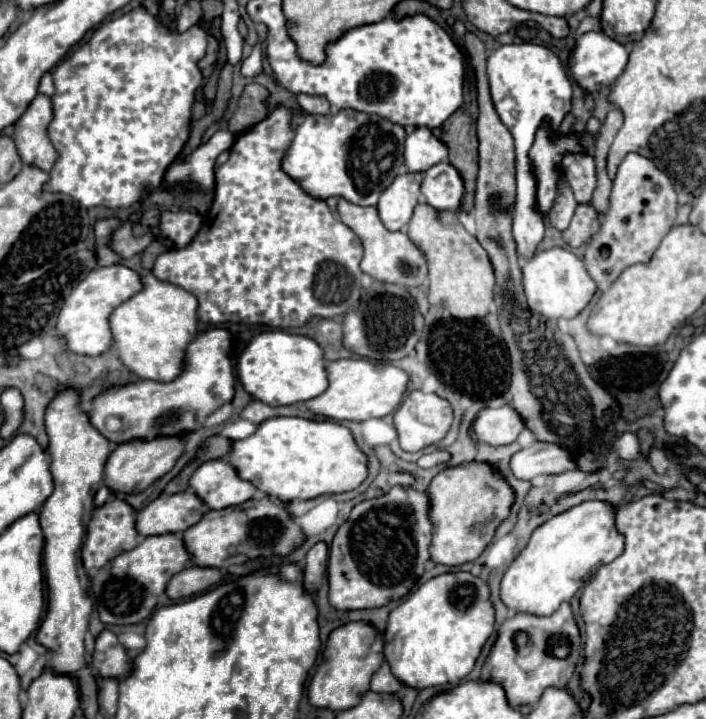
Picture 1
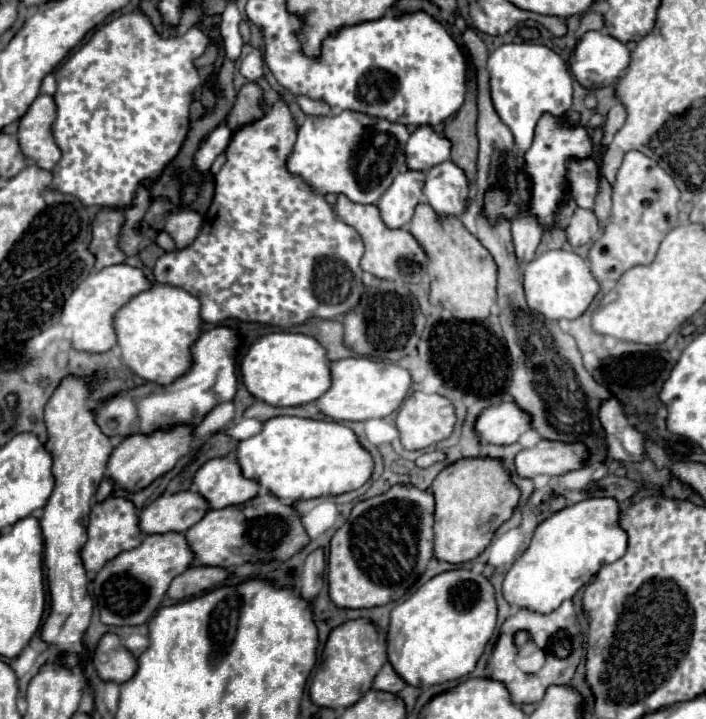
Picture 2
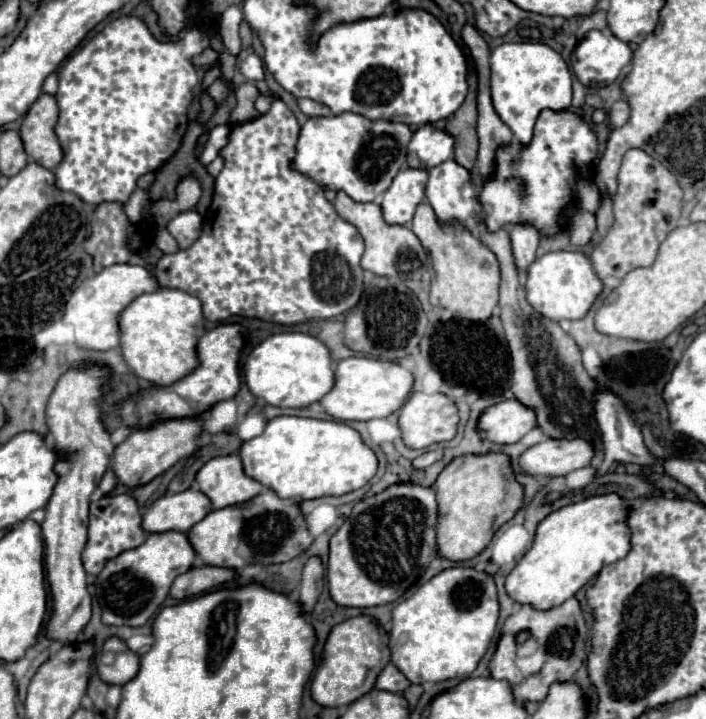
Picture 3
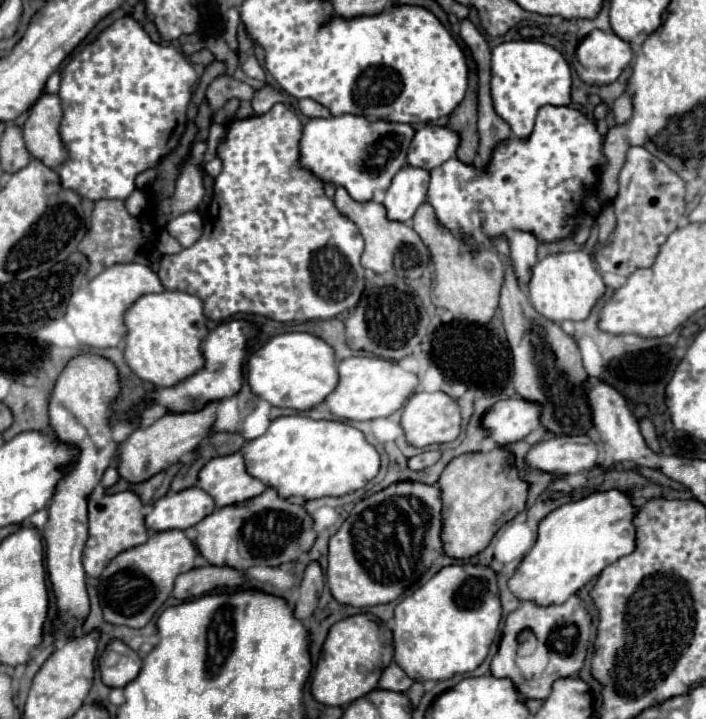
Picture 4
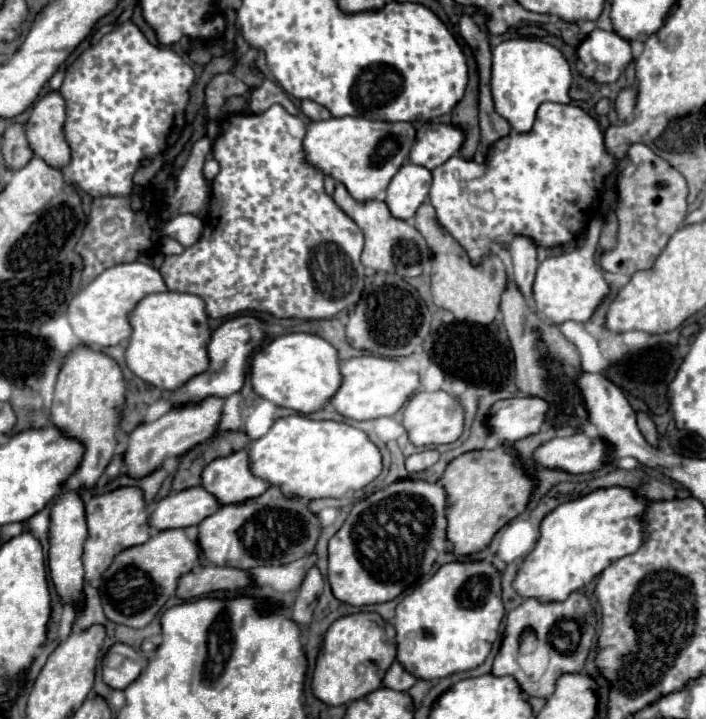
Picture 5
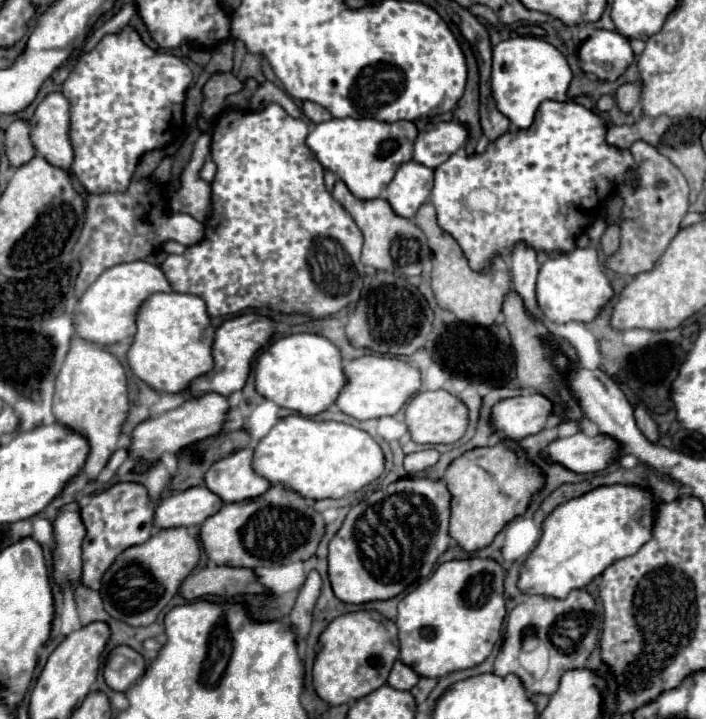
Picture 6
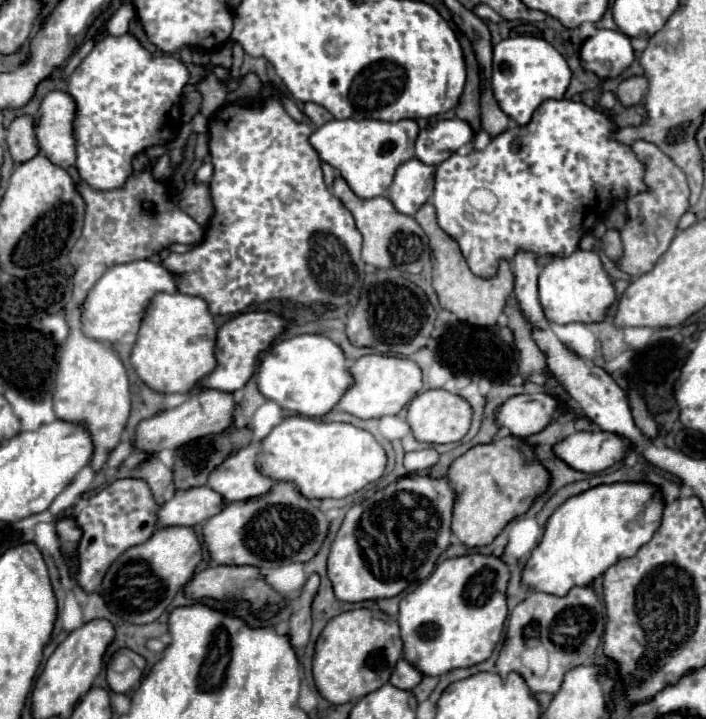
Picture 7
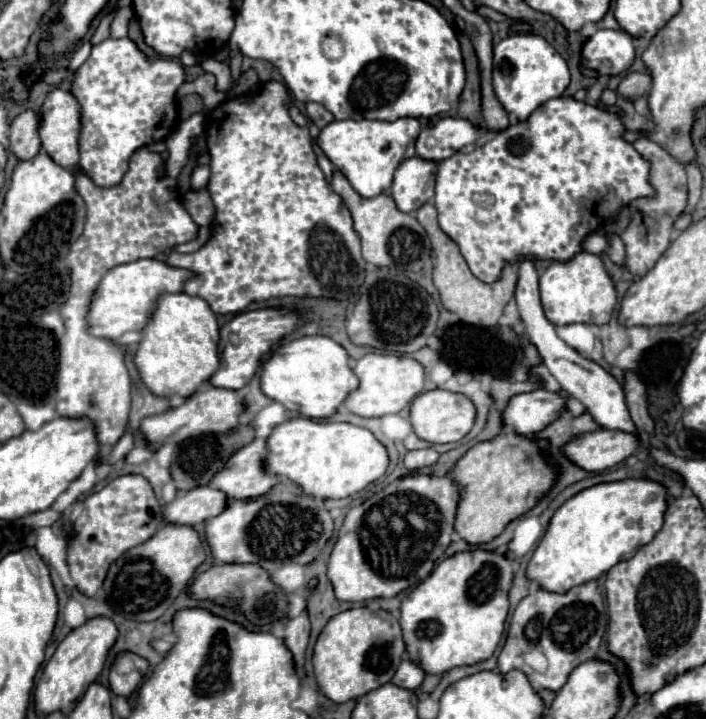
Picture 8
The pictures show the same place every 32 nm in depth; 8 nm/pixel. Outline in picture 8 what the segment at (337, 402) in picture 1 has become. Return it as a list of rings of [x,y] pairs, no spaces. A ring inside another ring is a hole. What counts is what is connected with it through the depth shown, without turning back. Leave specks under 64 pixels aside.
[[[366,354],[354,362],[352,370],[358,376],[356,392],[344,398],[344,408],[362,418],[378,418],[386,414],[398,414],[406,408],[424,388],[424,368],[410,356],[398,354]]]

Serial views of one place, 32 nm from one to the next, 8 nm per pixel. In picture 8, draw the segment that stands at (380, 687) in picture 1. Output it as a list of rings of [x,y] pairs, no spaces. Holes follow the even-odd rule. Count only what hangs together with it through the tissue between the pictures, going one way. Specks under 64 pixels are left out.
[[[402,660],[398,670],[396,670],[396,676],[394,676],[394,684],[400,686],[400,688],[406,688],[406,690],[416,690],[422,680],[424,680],[424,670],[420,666],[416,666],[414,662],[410,660]]]

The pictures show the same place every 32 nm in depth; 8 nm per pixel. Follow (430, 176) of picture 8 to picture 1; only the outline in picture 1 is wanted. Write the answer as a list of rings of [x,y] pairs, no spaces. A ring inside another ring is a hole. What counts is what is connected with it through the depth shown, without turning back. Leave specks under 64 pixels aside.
[[[402,174],[380,194],[378,216],[388,230],[396,232],[396,230],[404,230],[408,226],[412,212],[414,212],[414,206],[420,200],[420,182],[422,182],[422,174]]]

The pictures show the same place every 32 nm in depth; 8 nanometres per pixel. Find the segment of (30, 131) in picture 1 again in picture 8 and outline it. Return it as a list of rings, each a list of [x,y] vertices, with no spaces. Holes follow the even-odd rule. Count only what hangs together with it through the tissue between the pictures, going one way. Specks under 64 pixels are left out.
[[[52,90],[42,108],[40,108],[40,126],[38,126],[38,134],[40,134],[40,142],[42,142],[42,150],[62,168],[74,168],[78,164],[78,134],[80,134],[80,104],[78,100],[66,92],[66,90]]]

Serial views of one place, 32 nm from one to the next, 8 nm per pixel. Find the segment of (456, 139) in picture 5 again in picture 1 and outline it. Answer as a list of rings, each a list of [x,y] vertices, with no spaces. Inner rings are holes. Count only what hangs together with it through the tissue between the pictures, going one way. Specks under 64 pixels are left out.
[[[416,128],[404,142],[404,164],[408,172],[426,172],[448,158],[448,148],[432,134],[430,128]]]

